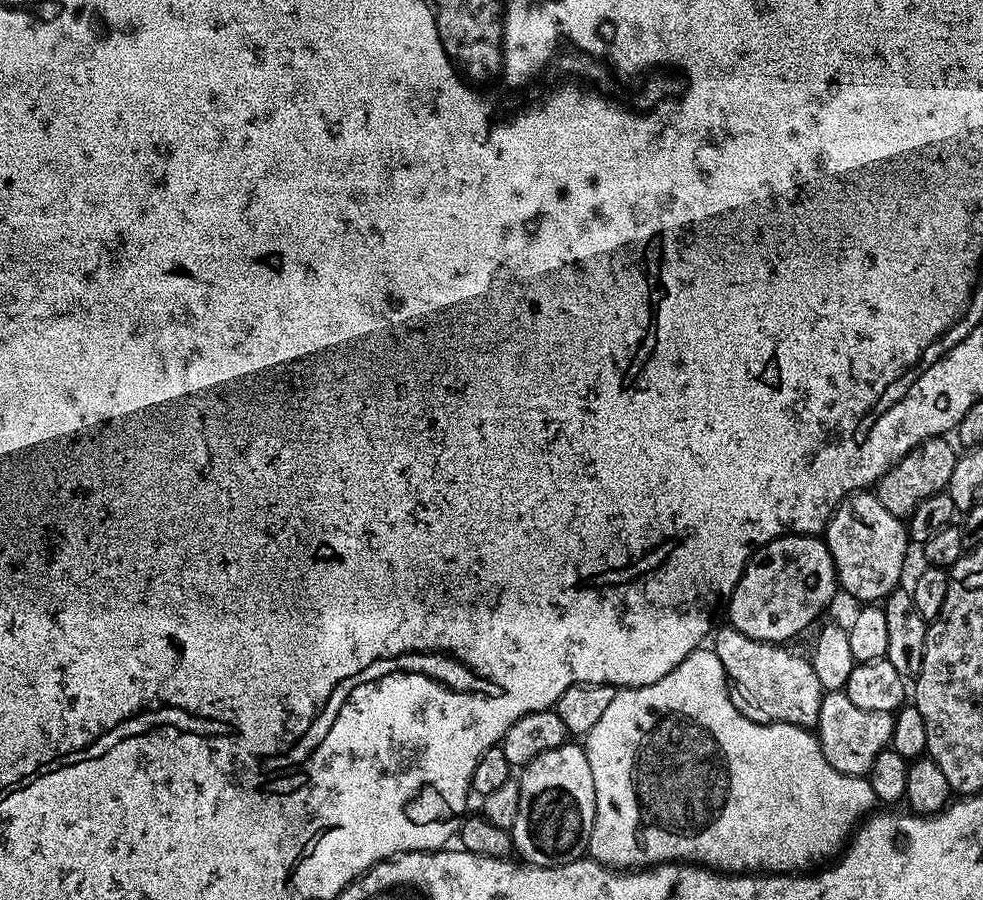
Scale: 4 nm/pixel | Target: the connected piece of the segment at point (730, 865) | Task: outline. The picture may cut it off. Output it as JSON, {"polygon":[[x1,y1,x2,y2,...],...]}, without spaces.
{"polygon":[[701,646,694,649,673,672,666,674,666,678,658,678,658,682,650,686,621,688,617,691,614,702,610,702,610,707,603,712,602,718,598,718,597,724,582,740,582,750,588,755,590,770,594,774,596,795,596,821,590,834,587,855,597,865,612,870,636,870,641,866,683,862,707,866,712,870,731,870,736,874,745,870,759,870,764,874,796,874,811,869,812,860,824,860,832,855,835,857,845,847,849,833,861,823,862,818,873,811,872,804,877,803,877,798,867,778,847,776,834,770,834,766,826,762,819,740,809,729,775,722,759,724,758,721,743,716,736,709,735,702,728,697,728,688,730,689,730,681,724,674,718,654,711,647]]}

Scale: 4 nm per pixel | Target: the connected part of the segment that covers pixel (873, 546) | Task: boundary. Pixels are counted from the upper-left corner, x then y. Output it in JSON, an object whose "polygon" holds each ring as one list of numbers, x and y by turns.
{"polygon":[[865,490,845,496,836,508,836,513,828,520,826,543,836,567,839,587,843,591,845,588,859,602,883,601,892,591,901,587,900,575,904,572,904,559,908,556,908,548,910,549,908,530,901,517,890,514,890,510,878,502,875,491]]}

